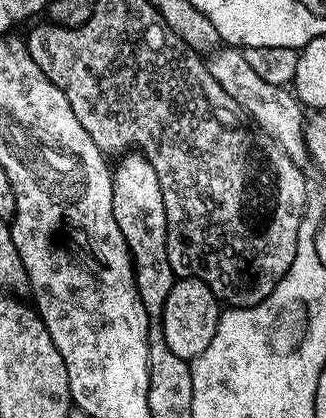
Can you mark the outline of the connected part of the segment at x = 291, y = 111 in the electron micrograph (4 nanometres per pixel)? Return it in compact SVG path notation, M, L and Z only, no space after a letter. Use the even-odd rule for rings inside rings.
M219 49L209 55L208 65L216 84L220 84L220 88L224 88L224 92L228 92L232 100L236 100L238 110L245 114L257 129L269 136L297 166L305 167L310 162L310 154L306 150L306 141L302 139L304 107L297 97L287 87L267 84L249 66L248 60L244 60L241 49Z

